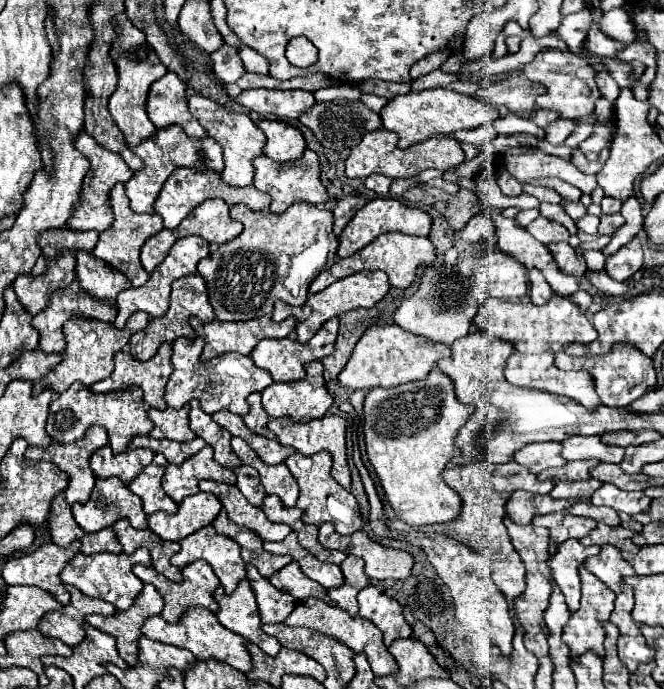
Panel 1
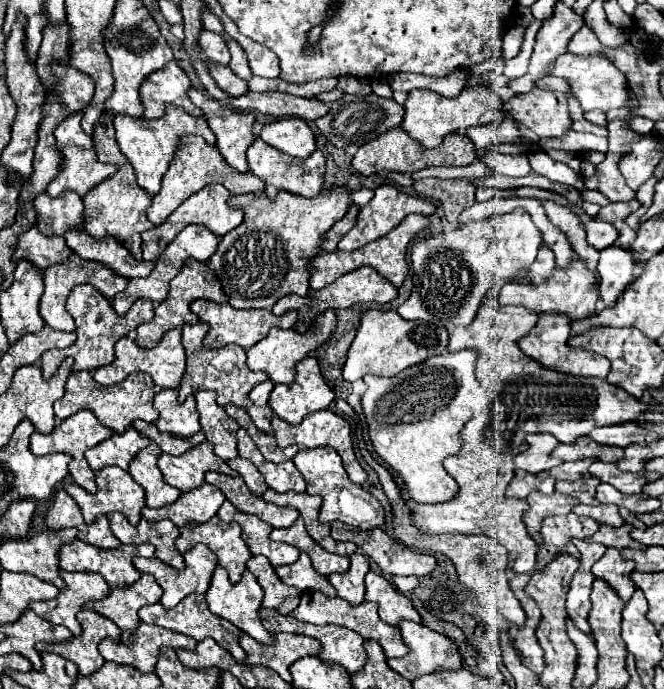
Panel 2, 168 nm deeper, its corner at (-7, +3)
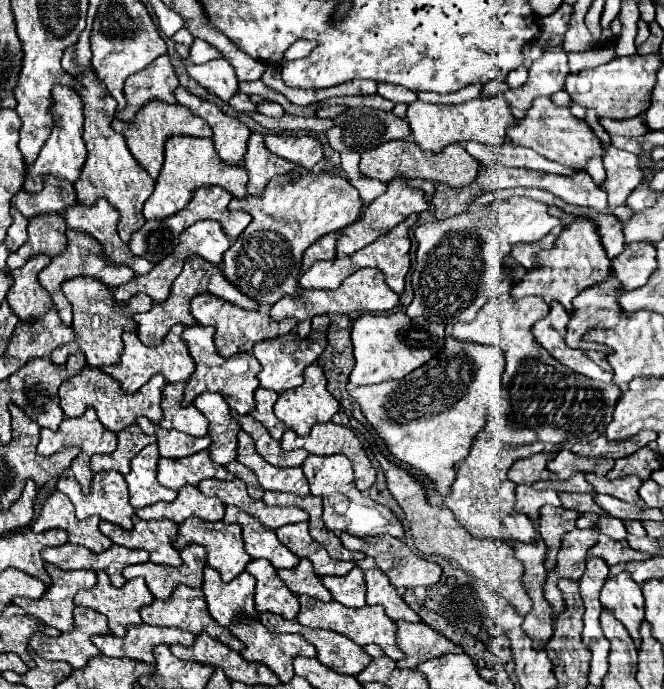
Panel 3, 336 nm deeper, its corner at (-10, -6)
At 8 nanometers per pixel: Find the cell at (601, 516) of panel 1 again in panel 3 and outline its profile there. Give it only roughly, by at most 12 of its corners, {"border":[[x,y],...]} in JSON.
{"border":[[585,514],[579,528],[595,528],[613,540],[625,540],[623,520],[609,514]]}

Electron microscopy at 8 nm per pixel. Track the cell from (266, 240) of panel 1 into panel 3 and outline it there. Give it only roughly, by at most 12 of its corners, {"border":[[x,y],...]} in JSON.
{"border":[[275,176],[229,210],[253,222],[223,274],[273,306],[297,294],[303,252],[353,224],[343,176]]}

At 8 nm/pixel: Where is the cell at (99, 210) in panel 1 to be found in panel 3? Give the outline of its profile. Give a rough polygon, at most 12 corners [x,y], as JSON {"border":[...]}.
{"border":[[53,86],[53,128],[23,188],[43,176],[75,182],[85,164],[83,106],[69,86]]}

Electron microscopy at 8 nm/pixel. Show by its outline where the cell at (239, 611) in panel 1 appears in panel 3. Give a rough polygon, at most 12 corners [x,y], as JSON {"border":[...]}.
{"border":[[205,566],[201,590],[211,616],[229,628],[253,606],[255,578],[249,572],[223,582]]}

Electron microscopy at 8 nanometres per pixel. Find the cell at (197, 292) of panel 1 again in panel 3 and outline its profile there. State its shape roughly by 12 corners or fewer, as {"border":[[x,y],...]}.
{"border":[[201,256],[185,260],[169,298],[133,316],[147,346],[171,326],[195,324],[189,304],[211,292],[245,310],[259,302]]}

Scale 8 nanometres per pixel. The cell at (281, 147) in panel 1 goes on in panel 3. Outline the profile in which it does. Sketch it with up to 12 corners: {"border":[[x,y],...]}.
{"border":[[265,136],[265,146],[311,170],[323,146],[311,136]]}

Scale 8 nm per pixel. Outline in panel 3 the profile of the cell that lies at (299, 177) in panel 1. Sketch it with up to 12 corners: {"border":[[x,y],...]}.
{"border":[[251,132],[243,166],[247,192],[263,192],[273,176],[299,168],[271,154],[261,132]]}

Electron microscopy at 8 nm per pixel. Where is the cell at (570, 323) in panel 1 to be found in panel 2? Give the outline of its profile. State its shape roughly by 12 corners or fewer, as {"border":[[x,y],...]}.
{"border":[[580,259],[534,287],[508,283],[500,305],[570,321],[596,315],[596,277]]}

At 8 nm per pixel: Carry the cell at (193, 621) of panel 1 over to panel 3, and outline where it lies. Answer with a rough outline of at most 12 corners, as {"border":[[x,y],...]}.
{"border":[[199,588],[139,608],[145,624],[205,632],[229,648],[243,642],[213,620]]}

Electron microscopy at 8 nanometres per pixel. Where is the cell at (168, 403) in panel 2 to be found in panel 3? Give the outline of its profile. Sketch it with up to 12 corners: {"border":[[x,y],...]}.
{"border":[[185,382],[167,384],[159,426],[189,436],[207,434],[209,420],[181,406]]}

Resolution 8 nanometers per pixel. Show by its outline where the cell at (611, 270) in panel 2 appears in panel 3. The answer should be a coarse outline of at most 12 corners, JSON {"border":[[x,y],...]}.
{"border":[[610,275],[605,284],[581,292],[573,300],[565,342],[570,348],[601,350],[605,344],[585,342],[595,312],[621,296]]}

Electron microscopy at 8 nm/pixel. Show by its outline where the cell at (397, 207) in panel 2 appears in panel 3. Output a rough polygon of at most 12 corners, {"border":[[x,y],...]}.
{"border":[[405,180],[383,196],[337,238],[337,256],[355,254],[387,234],[427,200]]}

